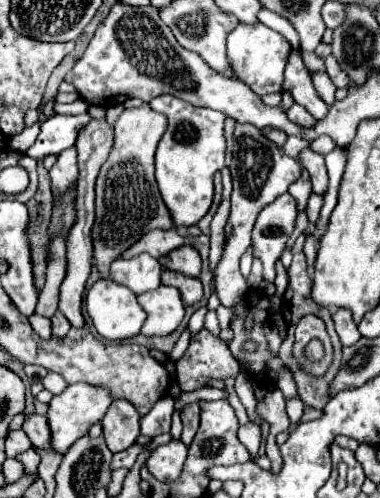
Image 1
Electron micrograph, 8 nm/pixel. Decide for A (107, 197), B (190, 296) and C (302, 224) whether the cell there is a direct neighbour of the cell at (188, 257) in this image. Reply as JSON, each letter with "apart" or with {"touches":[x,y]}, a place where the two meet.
{"A":"apart","B":{"touches":[181,272]},"C":"apart"}

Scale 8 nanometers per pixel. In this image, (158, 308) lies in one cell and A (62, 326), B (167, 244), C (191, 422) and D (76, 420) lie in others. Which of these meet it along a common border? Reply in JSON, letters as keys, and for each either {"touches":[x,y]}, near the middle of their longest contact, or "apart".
{"A":"apart","B":"apart","C":"apart","D":"apart"}

